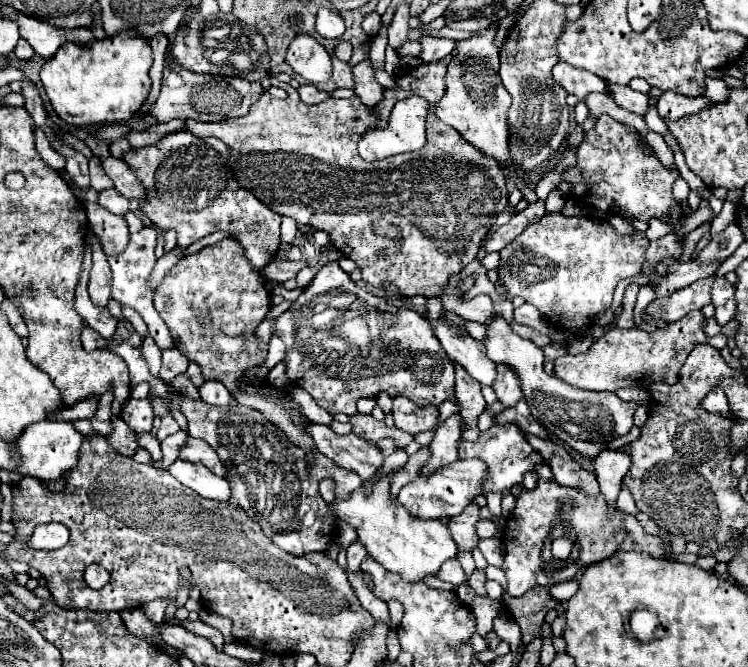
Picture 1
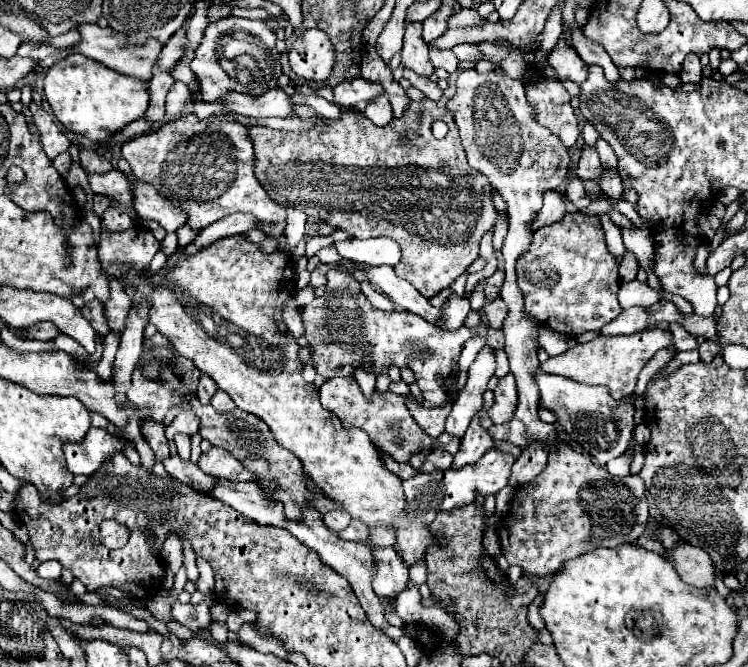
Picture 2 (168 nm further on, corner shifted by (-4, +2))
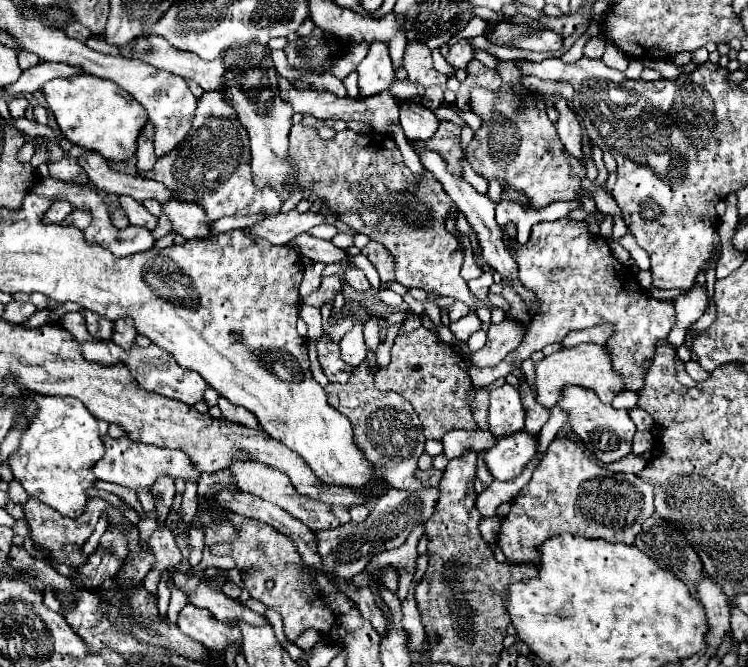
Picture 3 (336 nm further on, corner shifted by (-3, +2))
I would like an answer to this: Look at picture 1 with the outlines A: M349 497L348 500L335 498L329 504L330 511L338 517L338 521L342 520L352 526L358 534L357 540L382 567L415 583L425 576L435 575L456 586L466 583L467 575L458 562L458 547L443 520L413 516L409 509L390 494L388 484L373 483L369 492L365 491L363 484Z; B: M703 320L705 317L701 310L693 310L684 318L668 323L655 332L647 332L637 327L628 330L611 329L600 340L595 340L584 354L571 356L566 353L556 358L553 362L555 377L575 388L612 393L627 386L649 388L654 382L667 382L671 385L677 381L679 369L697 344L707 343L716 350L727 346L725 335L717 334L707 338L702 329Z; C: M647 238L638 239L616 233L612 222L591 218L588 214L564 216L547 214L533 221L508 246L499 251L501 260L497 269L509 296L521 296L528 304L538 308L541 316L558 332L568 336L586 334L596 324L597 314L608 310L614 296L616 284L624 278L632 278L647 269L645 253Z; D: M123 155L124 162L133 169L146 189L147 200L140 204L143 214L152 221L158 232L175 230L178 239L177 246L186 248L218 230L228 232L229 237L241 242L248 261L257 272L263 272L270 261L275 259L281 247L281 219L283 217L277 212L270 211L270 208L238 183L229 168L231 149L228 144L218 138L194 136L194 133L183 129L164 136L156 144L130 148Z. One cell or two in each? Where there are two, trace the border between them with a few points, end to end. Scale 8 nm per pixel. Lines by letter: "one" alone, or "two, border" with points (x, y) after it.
A: two, border (456, 556), (448, 558), (440, 566), (436, 572), (437, 574)
B: one
C: one
D: one

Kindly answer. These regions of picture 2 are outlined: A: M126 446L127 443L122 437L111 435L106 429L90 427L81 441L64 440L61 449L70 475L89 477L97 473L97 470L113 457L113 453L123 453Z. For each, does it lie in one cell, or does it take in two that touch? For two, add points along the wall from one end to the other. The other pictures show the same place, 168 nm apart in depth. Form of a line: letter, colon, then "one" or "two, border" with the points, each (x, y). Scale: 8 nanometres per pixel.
A: one

